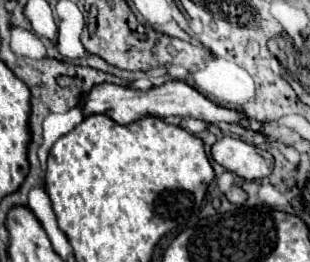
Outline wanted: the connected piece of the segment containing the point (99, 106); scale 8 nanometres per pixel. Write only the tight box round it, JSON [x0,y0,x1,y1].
[82,81,248,125]

